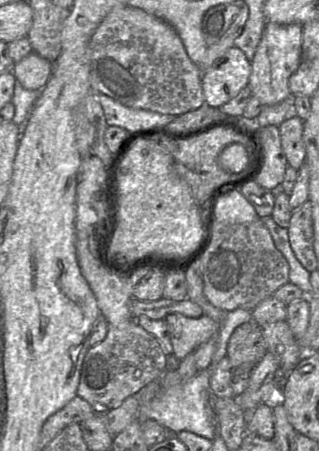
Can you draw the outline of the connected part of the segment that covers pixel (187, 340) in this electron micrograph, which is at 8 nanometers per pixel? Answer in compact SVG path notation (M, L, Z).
M172 313L164 318L173 346L173 355L183 359L194 352L202 343L218 336L220 323L203 314L199 317L187 317Z

